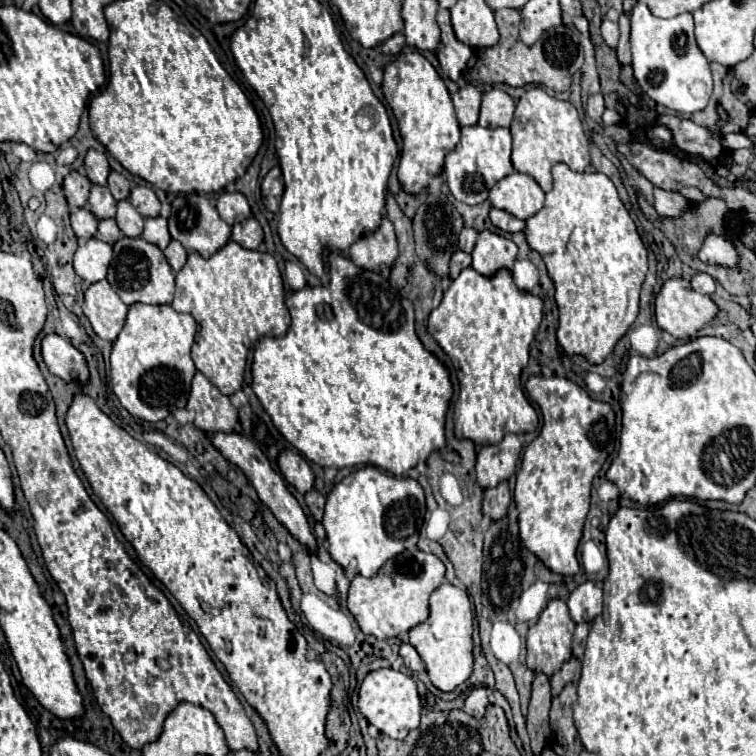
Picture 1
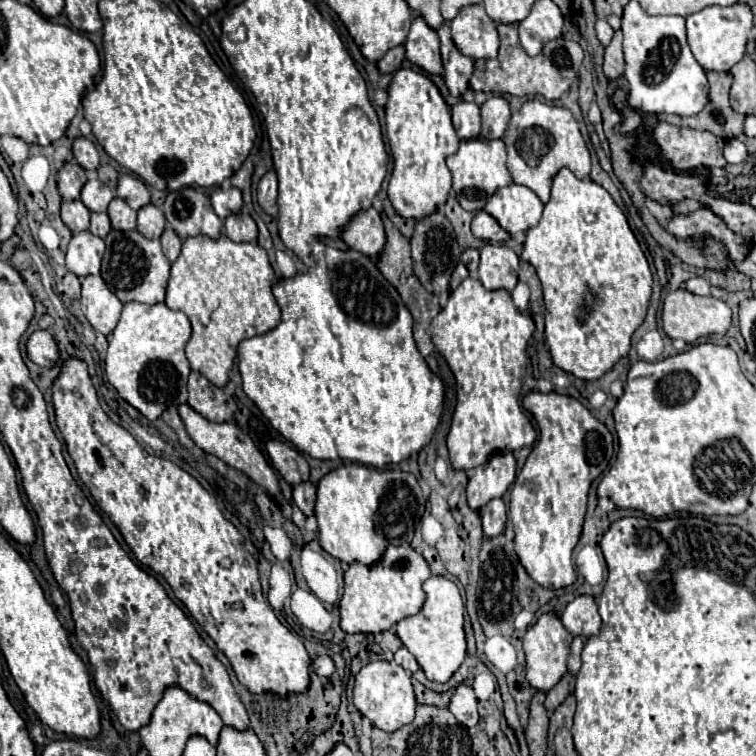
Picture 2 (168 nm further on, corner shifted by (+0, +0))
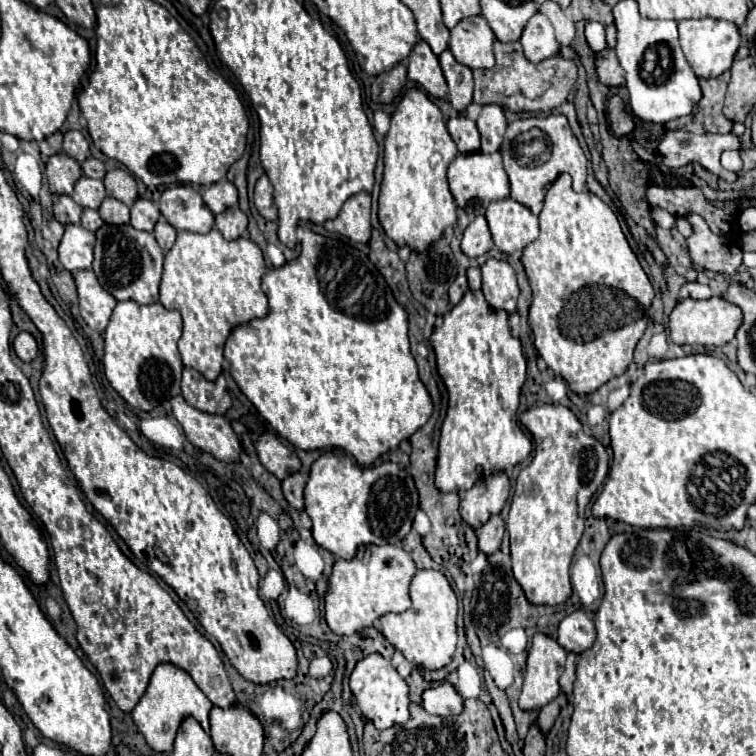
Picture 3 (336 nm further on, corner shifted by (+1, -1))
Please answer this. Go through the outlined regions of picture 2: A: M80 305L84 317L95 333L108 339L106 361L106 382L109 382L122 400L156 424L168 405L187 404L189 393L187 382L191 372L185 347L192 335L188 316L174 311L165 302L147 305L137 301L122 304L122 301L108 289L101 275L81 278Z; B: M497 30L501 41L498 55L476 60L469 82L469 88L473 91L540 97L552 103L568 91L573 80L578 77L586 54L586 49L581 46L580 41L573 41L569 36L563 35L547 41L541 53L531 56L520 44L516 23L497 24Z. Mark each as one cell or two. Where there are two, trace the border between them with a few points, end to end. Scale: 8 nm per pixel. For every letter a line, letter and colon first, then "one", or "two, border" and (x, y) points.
A: two, border (123, 304), (117, 324), (108, 338)
B: one

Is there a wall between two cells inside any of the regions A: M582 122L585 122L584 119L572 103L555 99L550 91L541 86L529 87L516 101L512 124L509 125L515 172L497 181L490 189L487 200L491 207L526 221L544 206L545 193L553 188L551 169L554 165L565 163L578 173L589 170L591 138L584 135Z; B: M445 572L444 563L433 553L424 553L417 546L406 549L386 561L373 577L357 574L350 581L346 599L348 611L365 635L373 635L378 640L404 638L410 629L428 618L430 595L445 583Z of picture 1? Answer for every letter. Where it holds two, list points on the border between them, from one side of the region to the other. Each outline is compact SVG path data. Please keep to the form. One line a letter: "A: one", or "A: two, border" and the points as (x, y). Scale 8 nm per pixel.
A: two, border (515, 172), (527, 174), (544, 193)
B: one

